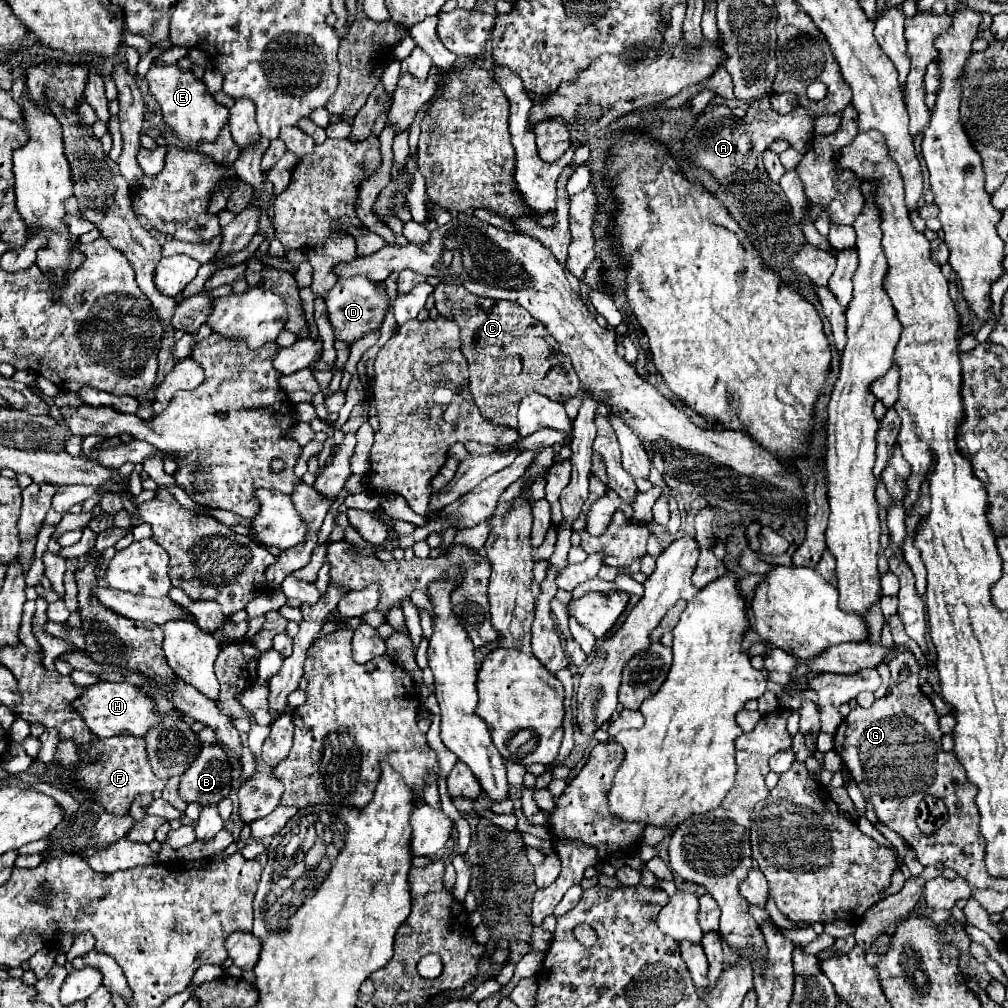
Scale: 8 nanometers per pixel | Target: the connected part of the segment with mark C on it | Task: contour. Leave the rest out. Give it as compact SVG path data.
M440 283L434 289L434 299L436 299L438 313L446 313L460 325L462 353L470 367L472 397L480 409L482 417L486 417L494 425L518 429L518 419L516 419L518 405L520 405L522 397L526 397L534 391L542 393L550 399L556 399L560 403L564 403L566 399L574 397L580 391L580 379L574 373L572 361L564 353L558 351L558 343L554 341L554 337L550 337L548 329L540 321L530 317L530 313L526 313L522 307L512 305L510 301L490 301L490 299L474 297L472 293L466 293L466 289L458 287L458 285L448 285L448 283Z

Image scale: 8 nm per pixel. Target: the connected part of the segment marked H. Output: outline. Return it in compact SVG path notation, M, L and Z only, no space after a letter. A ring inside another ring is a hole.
M100 681L92 687L88 687L78 701L74 701L74 709L84 717L86 725L94 735L100 739L106 737L116 737L122 733L130 733L134 737L144 737L152 727L156 727L164 715L158 713L154 701L150 699L148 693L142 689L130 685L130 683L106 683Z

